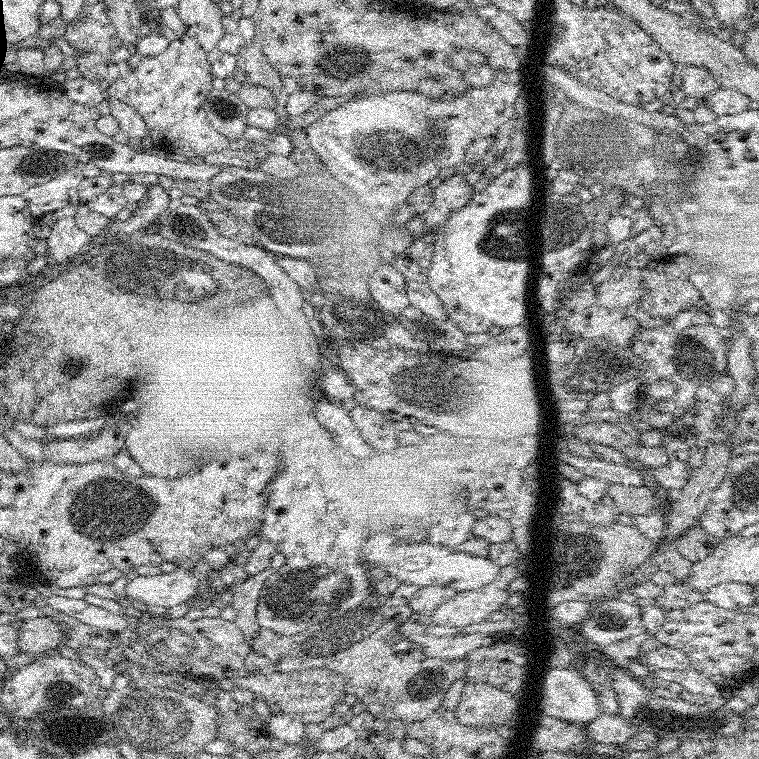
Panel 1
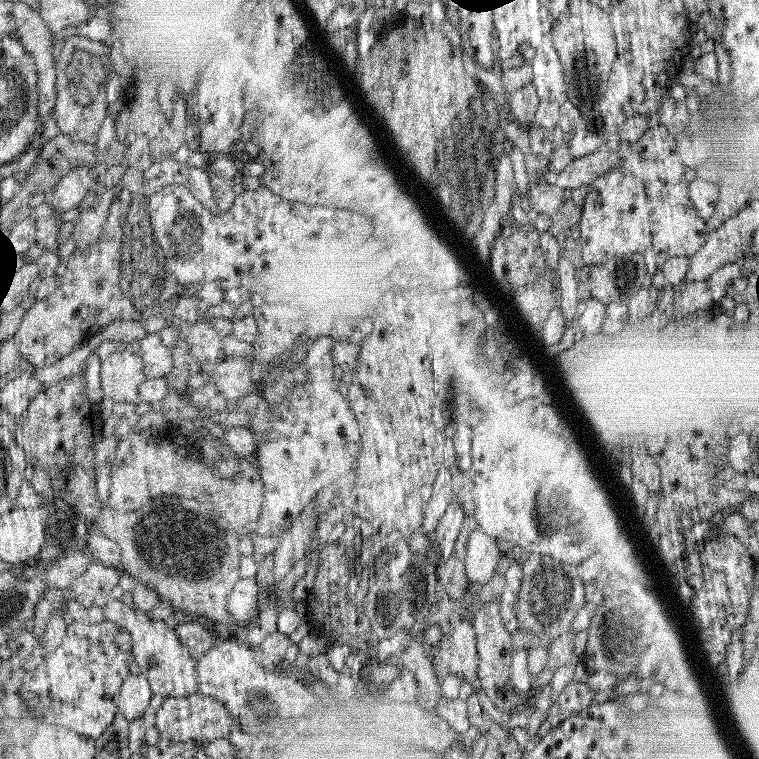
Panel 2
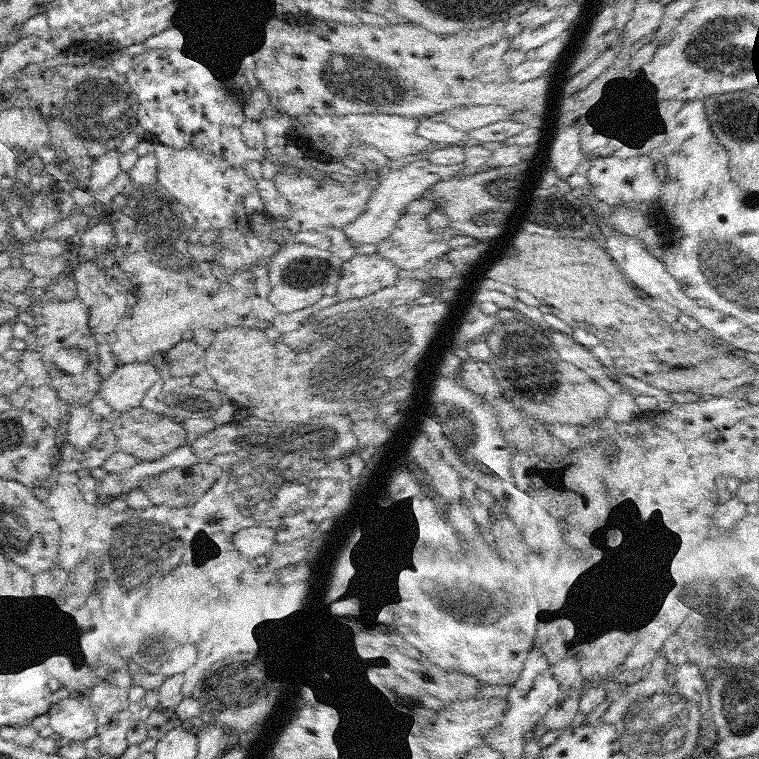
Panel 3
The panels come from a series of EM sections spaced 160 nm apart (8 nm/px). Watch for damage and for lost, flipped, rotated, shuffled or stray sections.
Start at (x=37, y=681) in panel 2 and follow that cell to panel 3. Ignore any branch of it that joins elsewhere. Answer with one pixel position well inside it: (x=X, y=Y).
(x=71, y=713)

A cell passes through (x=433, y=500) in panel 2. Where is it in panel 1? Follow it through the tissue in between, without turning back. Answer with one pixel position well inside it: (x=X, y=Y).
(x=556, y=352)

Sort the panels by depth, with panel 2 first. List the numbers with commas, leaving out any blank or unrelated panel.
2, 1, 3

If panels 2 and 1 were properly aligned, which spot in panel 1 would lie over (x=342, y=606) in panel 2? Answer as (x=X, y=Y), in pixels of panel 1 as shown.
(x=637, y=417)

